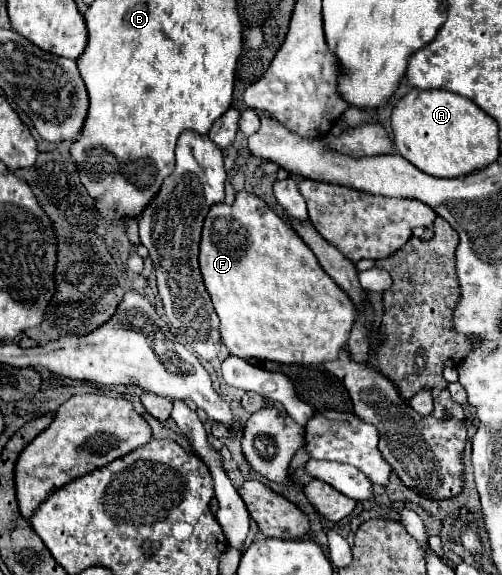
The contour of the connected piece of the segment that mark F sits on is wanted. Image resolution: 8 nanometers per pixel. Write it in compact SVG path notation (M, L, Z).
M239 191L233 205L215 203L209 209L199 241L199 269L221 319L223 343L235 357L269 359L287 365L319 365L337 359L339 349L349 339L355 321L353 301L327 277L297 231L253 193Z

